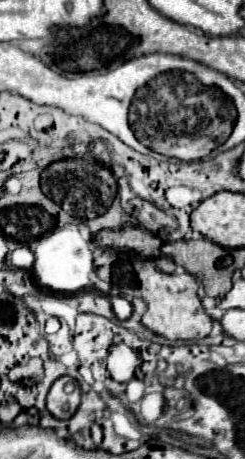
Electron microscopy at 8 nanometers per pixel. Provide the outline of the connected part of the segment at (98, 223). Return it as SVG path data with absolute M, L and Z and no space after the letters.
M116 202L112 204L102 216L96 216L92 220L86 220L92 232L100 232L102 228L122 228L126 222L122 222L122 206Z

